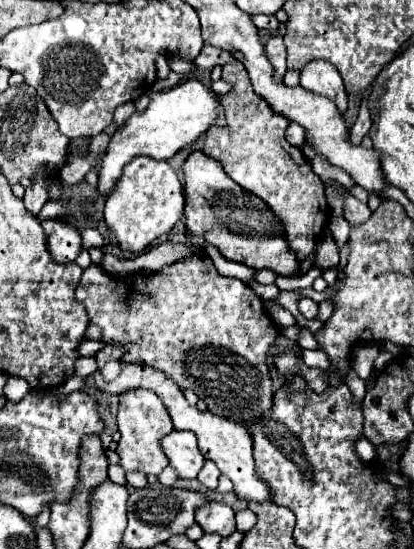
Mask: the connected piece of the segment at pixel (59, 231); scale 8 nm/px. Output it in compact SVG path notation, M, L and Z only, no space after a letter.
M55 218L55 220L45 220L43 228L47 230L49 252L55 262L59 264L73 262L83 250L83 238L73 224Z

